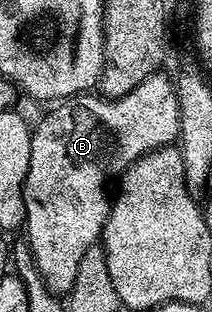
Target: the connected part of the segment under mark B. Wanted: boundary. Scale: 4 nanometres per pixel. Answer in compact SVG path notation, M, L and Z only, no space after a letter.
M157 71L152 76L147 77L134 91L130 91L121 97L105 99L100 95L77 95L71 99L65 99L52 109L37 125L32 129L32 142L30 143L30 167L24 180L24 225L28 229L26 244L32 252L34 263L46 283L46 287L51 293L66 295L74 287L74 279L78 276L78 263L82 263L82 255L90 251L92 245L101 240L104 232L104 224L108 218L110 208L110 189L108 184L115 182L126 170L131 167L145 153L153 153L156 149L171 146L180 136L180 112L178 111L178 99L176 98L176 87L167 76L163 77L163 72Z

